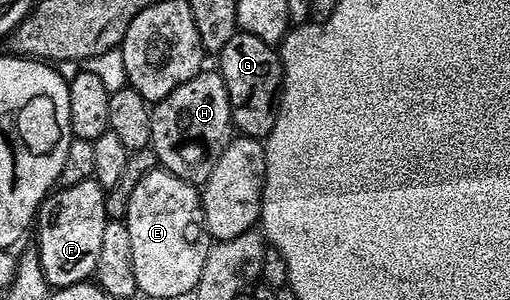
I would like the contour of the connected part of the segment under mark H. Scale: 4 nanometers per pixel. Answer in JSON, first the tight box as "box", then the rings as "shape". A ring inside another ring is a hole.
{"box":[150,70,234,186],"shape":[[[201,70],[190,82],[182,82],[169,96],[155,101],[150,111],[152,142],[159,167],[197,186],[203,185],[214,162],[234,139],[232,107],[219,71]]]}

